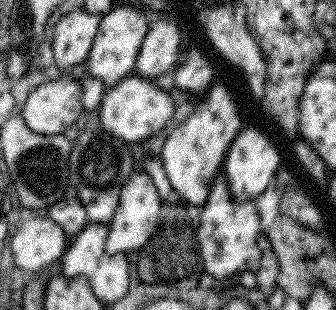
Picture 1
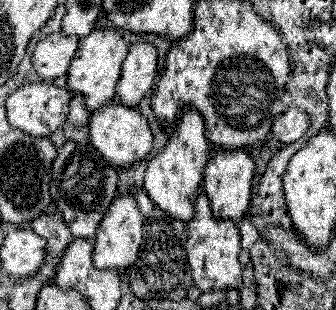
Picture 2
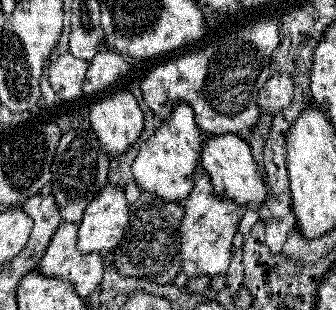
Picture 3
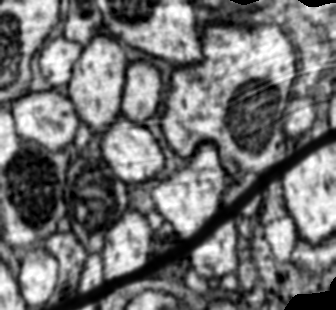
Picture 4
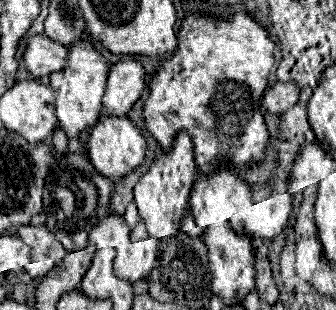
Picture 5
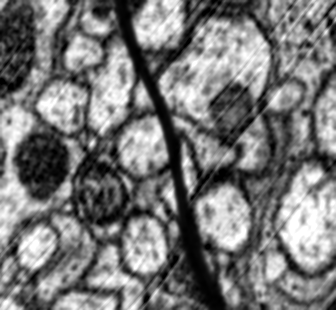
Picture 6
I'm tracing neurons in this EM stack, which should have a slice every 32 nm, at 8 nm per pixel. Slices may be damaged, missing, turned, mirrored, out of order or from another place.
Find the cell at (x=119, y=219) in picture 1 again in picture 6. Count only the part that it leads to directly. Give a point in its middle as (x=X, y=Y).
(x=145, y=246)

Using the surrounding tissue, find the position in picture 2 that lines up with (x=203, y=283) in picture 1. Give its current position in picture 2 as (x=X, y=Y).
(x=189, y=294)

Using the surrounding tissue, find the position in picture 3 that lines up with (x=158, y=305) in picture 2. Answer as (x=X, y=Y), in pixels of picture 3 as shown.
(x=143, y=284)

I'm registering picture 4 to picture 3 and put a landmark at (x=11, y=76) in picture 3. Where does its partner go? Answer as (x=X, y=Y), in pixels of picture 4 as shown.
(x=0, y=60)

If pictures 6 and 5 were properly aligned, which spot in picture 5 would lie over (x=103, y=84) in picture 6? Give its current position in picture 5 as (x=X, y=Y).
(x=71, y=88)

